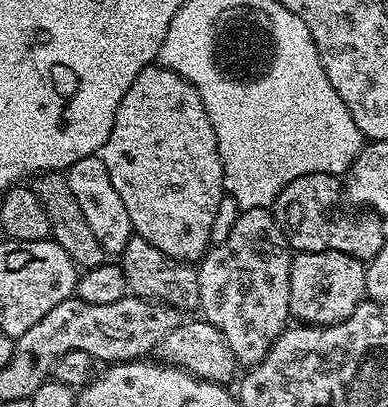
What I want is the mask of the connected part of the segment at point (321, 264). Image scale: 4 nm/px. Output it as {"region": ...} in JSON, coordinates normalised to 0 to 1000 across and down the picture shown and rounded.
{"region":[[[820,612],[812,622],[755,624],[747,646],[747,764],[771,791],[809,799],[863,799],[897,784],[918,754],[936,747],[943,717],[943,651],[863,612]]]}

